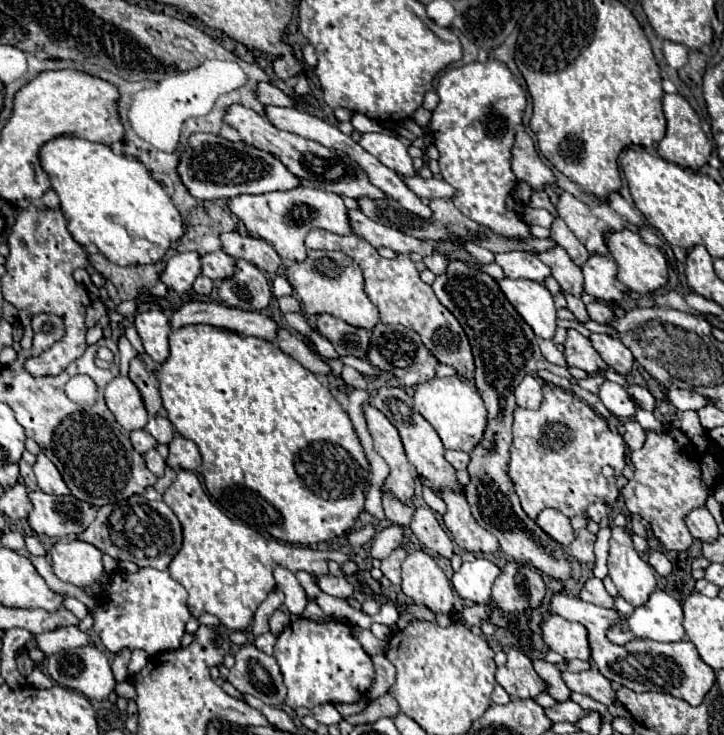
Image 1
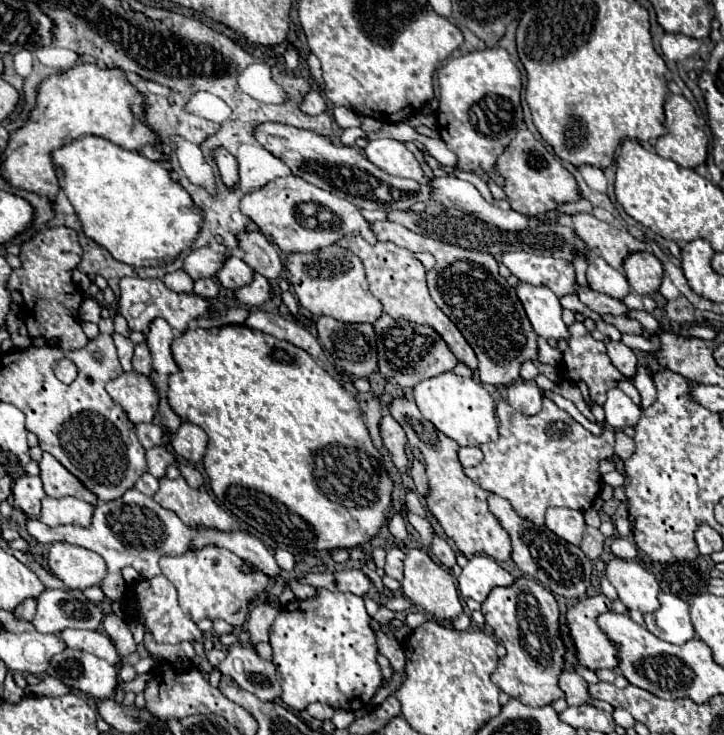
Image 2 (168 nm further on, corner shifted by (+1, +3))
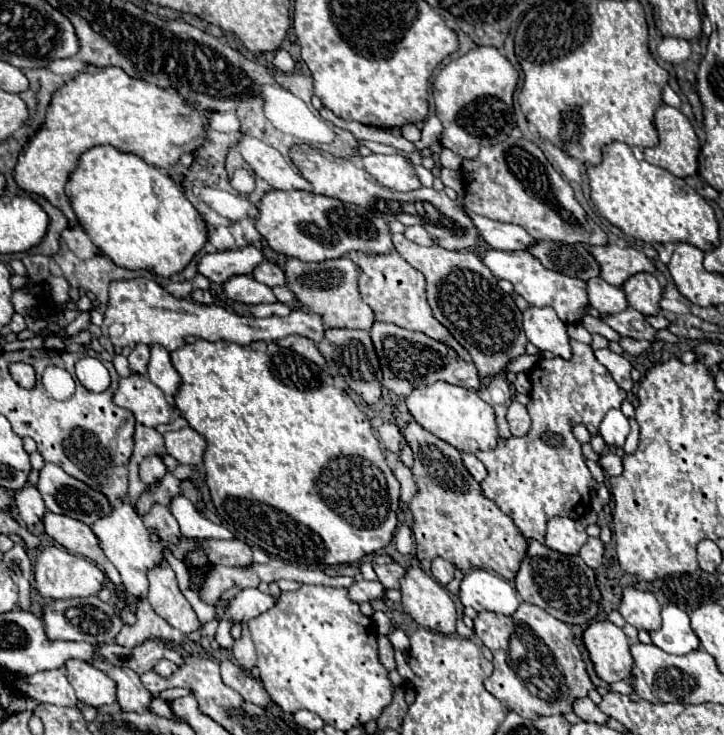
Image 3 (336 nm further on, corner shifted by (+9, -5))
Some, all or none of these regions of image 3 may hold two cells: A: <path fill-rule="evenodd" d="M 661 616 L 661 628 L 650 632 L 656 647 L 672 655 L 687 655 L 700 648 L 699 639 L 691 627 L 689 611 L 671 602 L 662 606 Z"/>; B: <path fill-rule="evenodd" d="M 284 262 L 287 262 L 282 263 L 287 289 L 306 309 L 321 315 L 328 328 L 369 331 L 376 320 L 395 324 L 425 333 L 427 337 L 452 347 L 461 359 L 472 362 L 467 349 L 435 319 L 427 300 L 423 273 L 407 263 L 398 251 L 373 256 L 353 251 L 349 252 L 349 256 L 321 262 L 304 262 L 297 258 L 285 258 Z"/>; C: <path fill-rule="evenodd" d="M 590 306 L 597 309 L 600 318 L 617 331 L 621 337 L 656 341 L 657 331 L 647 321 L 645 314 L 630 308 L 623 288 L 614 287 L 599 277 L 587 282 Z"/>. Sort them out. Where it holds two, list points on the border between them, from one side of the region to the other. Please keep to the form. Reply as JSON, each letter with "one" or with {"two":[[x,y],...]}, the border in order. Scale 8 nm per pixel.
{"A":"one","B":{"two":[[347,256],[360,269],[357,280],[360,297],[372,310],[375,320]]},"C":{"two":[[629,308],[627,307],[620,312],[604,314],[602,316]]}}

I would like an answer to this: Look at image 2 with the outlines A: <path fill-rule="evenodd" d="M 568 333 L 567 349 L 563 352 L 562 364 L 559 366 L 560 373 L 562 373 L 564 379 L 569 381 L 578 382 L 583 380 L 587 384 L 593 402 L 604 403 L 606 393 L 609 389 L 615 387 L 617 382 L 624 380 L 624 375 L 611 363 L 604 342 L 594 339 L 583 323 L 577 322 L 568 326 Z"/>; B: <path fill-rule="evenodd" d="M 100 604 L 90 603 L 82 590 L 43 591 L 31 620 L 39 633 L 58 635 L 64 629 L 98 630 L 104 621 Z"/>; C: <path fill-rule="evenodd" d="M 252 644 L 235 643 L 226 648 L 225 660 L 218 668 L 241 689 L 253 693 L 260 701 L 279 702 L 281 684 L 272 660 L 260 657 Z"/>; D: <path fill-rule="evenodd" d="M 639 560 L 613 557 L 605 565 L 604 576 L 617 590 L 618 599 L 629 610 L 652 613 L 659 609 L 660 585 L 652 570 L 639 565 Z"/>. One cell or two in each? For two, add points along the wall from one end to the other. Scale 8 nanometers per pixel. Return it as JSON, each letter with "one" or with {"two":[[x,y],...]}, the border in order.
{"A":"one","B":"one","C":"one","D":"one"}

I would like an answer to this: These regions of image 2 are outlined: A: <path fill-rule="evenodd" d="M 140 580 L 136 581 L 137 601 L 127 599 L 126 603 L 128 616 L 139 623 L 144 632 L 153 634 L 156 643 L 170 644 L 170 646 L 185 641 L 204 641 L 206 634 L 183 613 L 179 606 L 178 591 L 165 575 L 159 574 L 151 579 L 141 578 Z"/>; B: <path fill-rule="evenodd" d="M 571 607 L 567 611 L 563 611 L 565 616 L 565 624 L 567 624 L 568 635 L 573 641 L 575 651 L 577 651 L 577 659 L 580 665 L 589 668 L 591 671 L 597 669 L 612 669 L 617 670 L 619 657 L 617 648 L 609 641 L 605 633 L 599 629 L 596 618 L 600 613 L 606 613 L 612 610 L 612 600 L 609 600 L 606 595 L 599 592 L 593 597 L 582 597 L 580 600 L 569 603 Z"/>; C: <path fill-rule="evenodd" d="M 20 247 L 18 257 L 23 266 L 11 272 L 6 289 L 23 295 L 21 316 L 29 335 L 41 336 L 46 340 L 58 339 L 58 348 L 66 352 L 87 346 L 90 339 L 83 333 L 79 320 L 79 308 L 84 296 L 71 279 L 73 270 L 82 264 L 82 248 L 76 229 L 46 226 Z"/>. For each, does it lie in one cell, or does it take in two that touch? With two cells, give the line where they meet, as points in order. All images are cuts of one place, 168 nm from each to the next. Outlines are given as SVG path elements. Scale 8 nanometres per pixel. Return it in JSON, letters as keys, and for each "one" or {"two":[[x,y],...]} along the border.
{"A":"one","B":"one","C":"one"}

